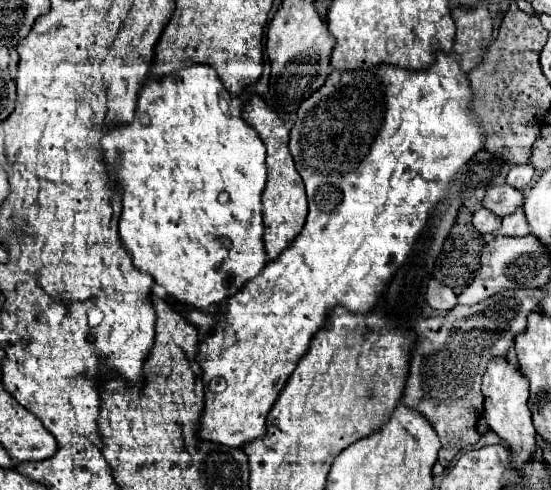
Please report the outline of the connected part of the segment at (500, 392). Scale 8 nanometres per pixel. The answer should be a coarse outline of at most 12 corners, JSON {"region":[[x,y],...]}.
{"region":[[505,359],[483,375],[485,421],[521,471],[535,451],[529,383]]}

